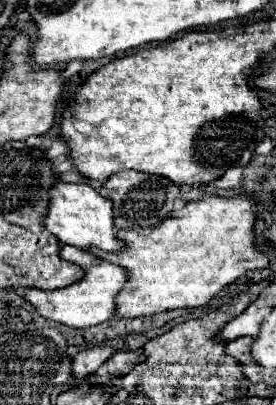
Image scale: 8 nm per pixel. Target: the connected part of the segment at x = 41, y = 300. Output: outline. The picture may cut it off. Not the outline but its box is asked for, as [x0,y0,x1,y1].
[23,242,127,328]

